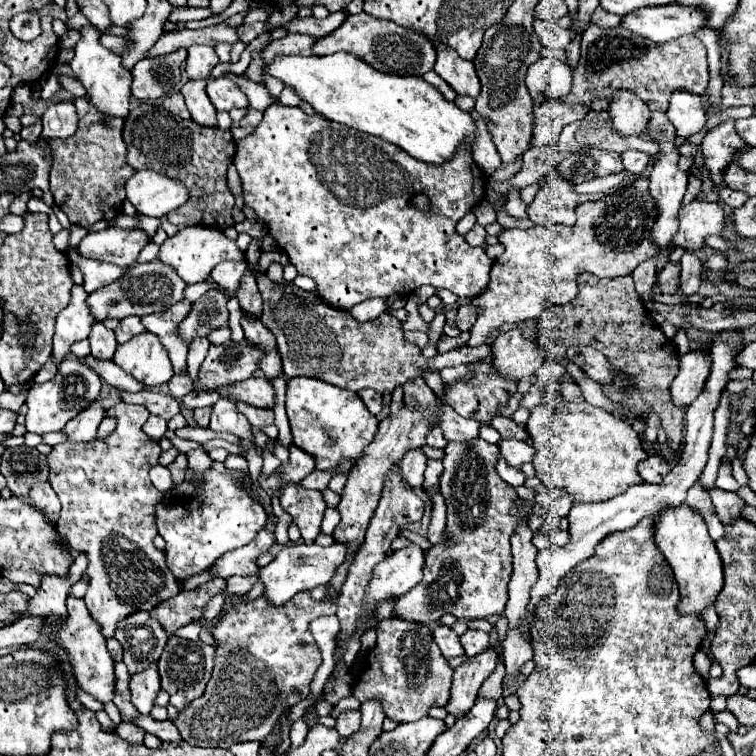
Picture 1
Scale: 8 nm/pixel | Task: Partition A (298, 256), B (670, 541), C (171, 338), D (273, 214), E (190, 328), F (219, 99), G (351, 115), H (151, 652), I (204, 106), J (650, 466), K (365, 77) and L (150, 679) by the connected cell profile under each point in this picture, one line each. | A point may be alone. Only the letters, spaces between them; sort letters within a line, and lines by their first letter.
A D
B
C
E
F
G K
H
I
J
L

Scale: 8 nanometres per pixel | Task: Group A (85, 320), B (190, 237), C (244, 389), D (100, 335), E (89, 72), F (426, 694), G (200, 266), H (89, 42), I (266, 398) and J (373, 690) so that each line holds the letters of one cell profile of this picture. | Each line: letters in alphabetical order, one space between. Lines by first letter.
A
B G
C I
D
E H
F J

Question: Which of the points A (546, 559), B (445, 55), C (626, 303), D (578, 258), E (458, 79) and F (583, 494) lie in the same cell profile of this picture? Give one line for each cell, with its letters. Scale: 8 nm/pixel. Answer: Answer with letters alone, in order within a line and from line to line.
A
B E
C
D
F

